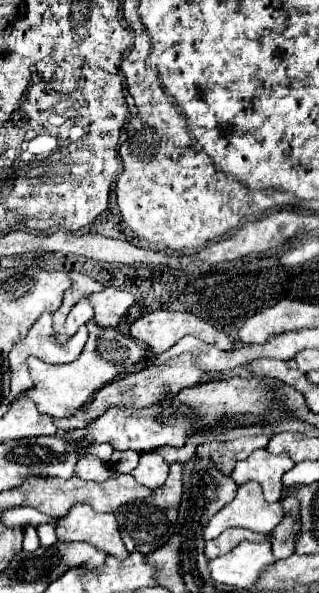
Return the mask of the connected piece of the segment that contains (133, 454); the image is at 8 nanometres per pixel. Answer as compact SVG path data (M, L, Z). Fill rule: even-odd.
M115 451L109 465L119 473L131 473L137 467L139 453L137 451Z

